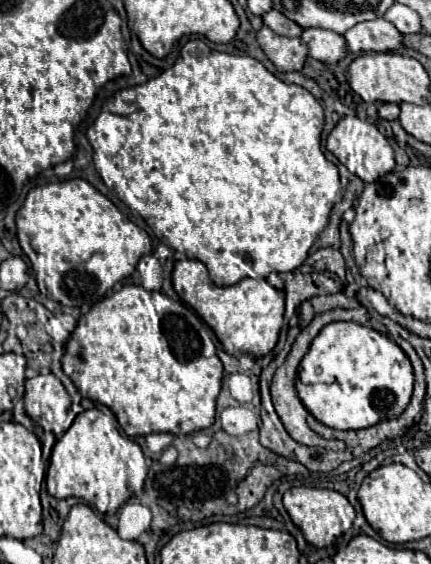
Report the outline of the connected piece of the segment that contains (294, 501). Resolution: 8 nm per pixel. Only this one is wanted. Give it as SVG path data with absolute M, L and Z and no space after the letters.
M309 486L291 488L283 496L283 504L295 526L303 532L305 540L317 548L333 544L341 534L345 534L351 528L355 520L355 510L349 504L349 500L343 494L327 488L309 488Z

